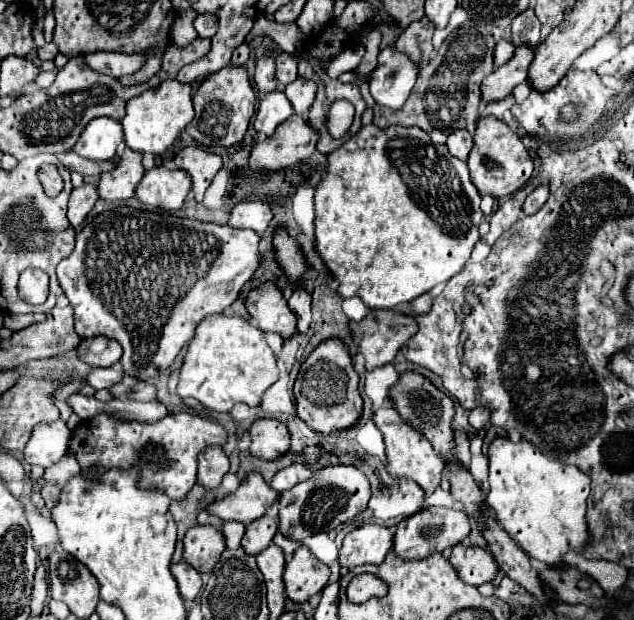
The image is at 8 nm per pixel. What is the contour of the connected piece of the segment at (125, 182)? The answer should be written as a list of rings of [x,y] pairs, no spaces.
[[[125,148],[123,156],[117,160],[115,168],[101,174],[101,182],[97,186],[99,196],[109,202],[119,202],[119,200],[131,198],[137,184],[143,178],[141,158],[143,158],[141,152]]]

